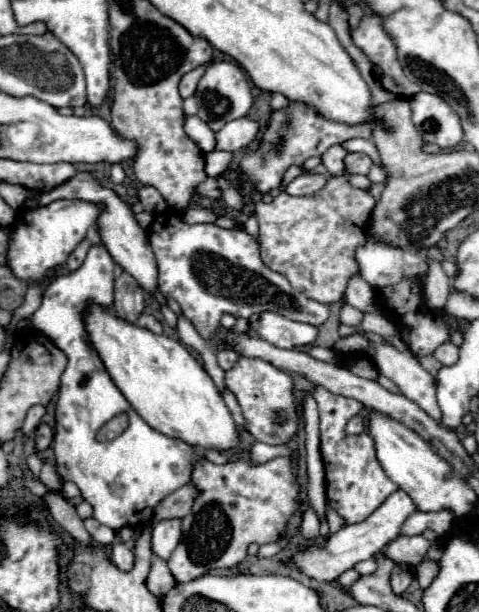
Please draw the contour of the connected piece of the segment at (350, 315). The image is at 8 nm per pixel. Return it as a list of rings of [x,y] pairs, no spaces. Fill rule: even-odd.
[[[343,305],[343,309],[341,309],[341,321],[343,323],[347,323],[347,325],[359,325],[361,319],[363,319],[363,315],[357,309],[353,309],[349,305]]]

